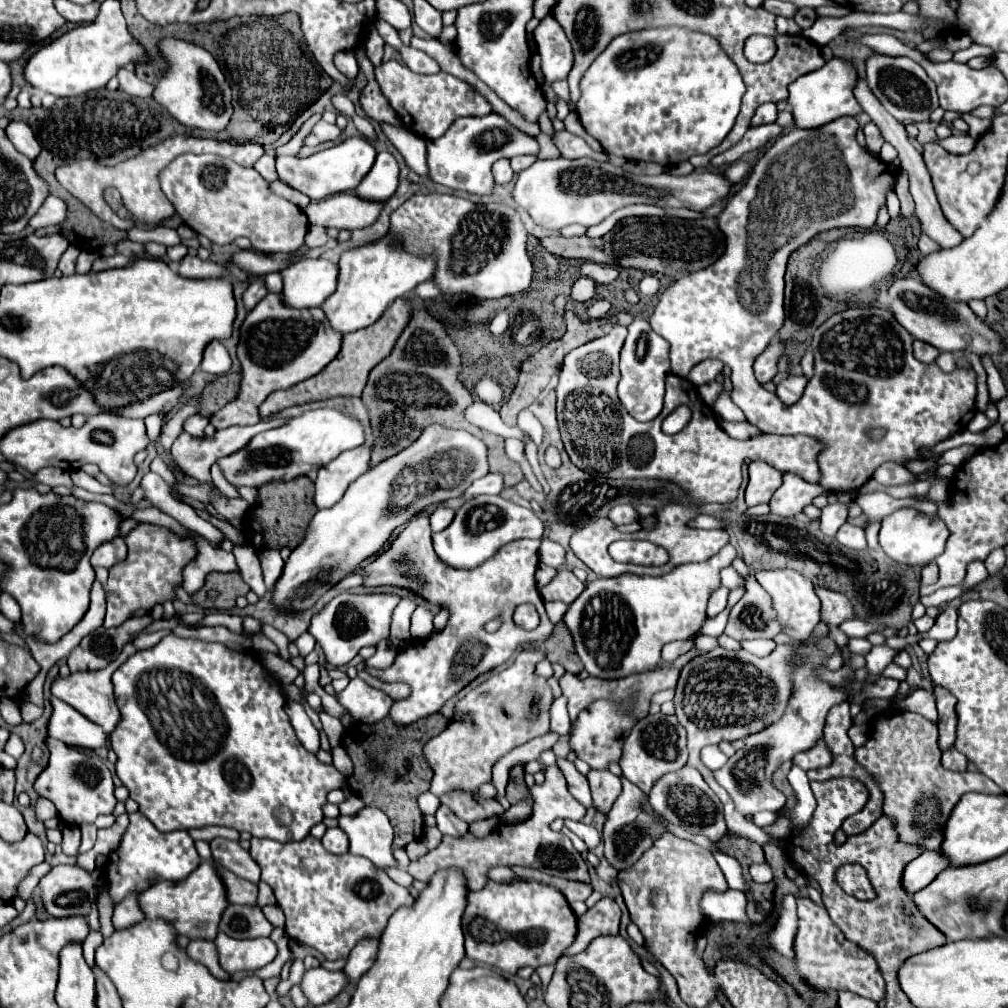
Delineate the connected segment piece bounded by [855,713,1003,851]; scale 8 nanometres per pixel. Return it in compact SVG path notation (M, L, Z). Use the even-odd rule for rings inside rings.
M883 713L871 723L869 741L855 749L857 763L873 773L885 793L885 815L897 817L895 825L901 841L917 843L925 849L939 849L941 831L953 807L965 793L1001 795L1003 791L983 773L953 773L941 767L941 751L937 747L937 725L917 713Z

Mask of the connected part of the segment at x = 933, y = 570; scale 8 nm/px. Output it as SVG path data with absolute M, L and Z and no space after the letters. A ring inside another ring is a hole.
M935 561L927 563L921 571L921 585L929 585L929 583L935 583L939 579L939 567Z

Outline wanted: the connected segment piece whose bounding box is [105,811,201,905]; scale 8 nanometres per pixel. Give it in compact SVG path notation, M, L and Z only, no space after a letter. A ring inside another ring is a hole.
M139 811L129 815L129 827L125 835L121 837L117 849L109 855L105 873L109 883L109 897L113 905L119 905L127 895L137 895L149 889L159 879L167 881L181 881L185 879L193 869L197 869L201 863L201 857L195 851L193 839L187 831L171 831L161 833L147 821L145 815Z

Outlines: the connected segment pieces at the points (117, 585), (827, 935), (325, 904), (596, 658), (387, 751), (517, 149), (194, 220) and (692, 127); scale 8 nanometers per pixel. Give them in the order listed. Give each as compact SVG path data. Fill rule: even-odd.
M139 523L127 535L127 557L109 569L107 581L107 615L103 627L119 627L137 611L151 611L155 605L175 601L175 589L183 585L183 569L197 557L197 541L193 537L177 535L175 531Z
M797 897L797 917L799 927L793 943L793 963L813 991L843 989L861 997L869 997L877 1003L885 999L885 979L879 971L875 957L853 941L849 941L841 933L841 929L831 921L829 913L823 907L813 903L809 897Z
M307 835L303 841L283 843L283 845L273 839L253 837L249 853L261 867L261 881L265 881L273 889L277 897L277 905L281 905L285 913L287 935L299 943L315 947L329 961L347 959L347 955L359 941L381 937L389 917L397 909L411 907L415 903L415 897L409 893L409 889L395 883L383 869L377 869L373 863L353 853L333 855L321 845L319 839L311 835Z
M727 544L705 563L679 565L661 577L649 575L621 575L613 579L595 579L585 585L585 591L569 605L563 623L571 631L575 651L591 677L621 679L635 673L649 673L661 659L661 649L671 641L685 641L695 635L705 621L705 607L709 595L719 587L719 571L731 565L737 556L735 547Z
M431 715L421 719L417 725L411 725L409 729L397 729L393 721L387 717L369 725L369 723L351 723L343 737L343 747L347 755L353 761L353 775L347 779L351 791L357 793L357 797L365 803L365 807L377 807L391 819L391 825L395 829L395 841L393 847L405 847L411 841L421 839L423 835L423 815L419 811L417 798L427 792L433 771L427 765L423 757L423 743L438 735L449 725L449 719L443 715ZM377 759L381 761L381 769L373 771L369 767L369 761Z
M489 113L485 117L463 117L453 121L449 131L435 139L427 141L429 145L429 175L435 183L467 191L471 195L491 195L493 185L491 183L491 167L501 157L513 157L513 155L535 155L539 151L539 145L535 139L523 135L519 129L511 127L503 117Z
M185 153L183 157L177 157L173 163L169 163L159 173L159 183L167 199L175 205L179 217L187 227L197 231L199 235L207 237L211 243L227 245L233 243L237 237L247 237L255 251L273 255L273 253L295 253L303 243L309 229L309 221L303 213L303 209L295 207L293 203L269 193L267 181L261 179L261 175L249 167L241 167L233 163L231 159L217 157L217 155L191 155Z
M679 27L645 29L643 33L615 37L585 71L577 115L585 131L593 135L607 153L629 161L655 161L667 167L717 147L735 123L743 93L745 85L739 69L719 49L713 37Z

